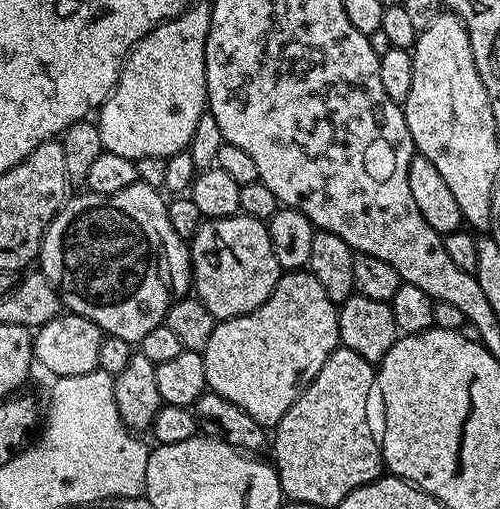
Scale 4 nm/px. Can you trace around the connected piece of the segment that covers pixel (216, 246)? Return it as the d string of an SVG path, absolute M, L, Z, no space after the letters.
M237 215L229 216L228 218L216 218L215 220L203 219L202 225L198 227L197 234L194 239L189 241L188 247L190 249L190 270L192 273L192 288L199 300L204 306L208 306L208 310L218 320L231 320L233 316L243 316L252 310L256 310L262 305L265 300L272 294L272 290L276 286L280 275L280 269L276 262L276 254L272 254L272 242L270 241L269 227L263 221L252 218L251 216Z

